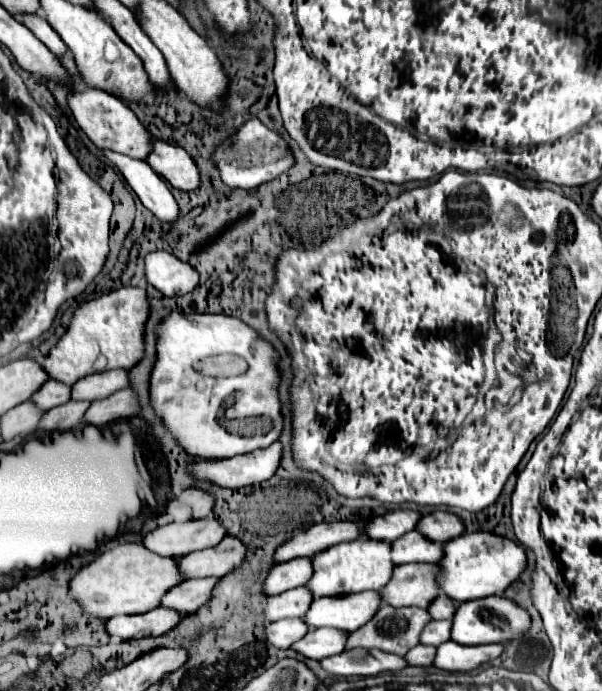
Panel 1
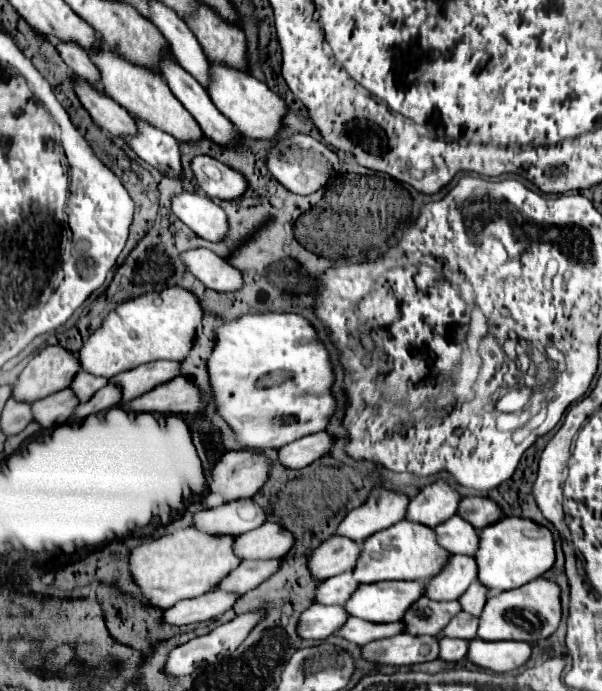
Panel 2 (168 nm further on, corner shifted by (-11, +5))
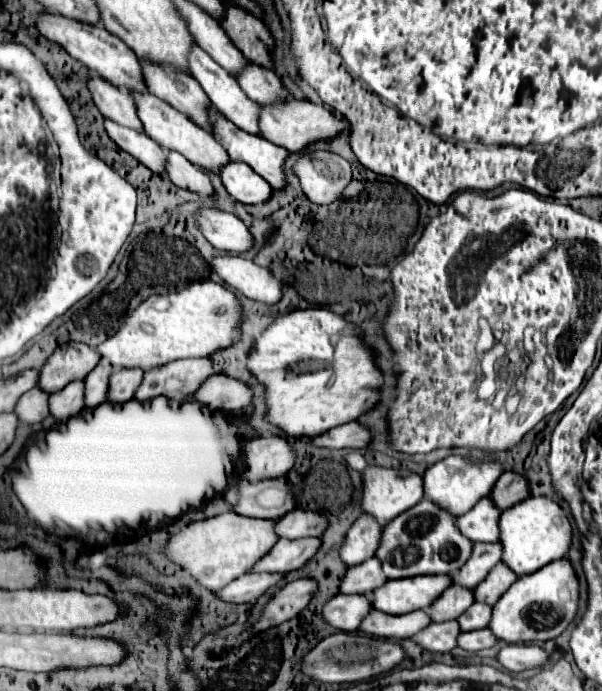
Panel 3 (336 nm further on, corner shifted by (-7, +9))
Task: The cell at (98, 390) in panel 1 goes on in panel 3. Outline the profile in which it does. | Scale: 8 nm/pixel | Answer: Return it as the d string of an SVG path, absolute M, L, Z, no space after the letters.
M212 358L176 360L172 364L166 364L164 368L146 372L134 398L142 402L156 396L166 396L182 402L214 374L218 374L218 370L214 368Z

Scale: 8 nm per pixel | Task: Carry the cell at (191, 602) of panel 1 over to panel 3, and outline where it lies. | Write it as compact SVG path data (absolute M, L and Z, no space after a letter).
M298 538L298 540L278 540L278 544L258 560L252 572L292 572L302 568L312 556L316 556L322 546L322 538Z

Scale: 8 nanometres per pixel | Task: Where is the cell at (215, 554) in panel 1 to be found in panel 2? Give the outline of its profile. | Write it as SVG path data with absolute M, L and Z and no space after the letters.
M266 522L260 528L246 532L244 536L238 536L234 540L234 554L240 560L272 560L284 556L288 548L292 546L292 536L288 532L274 524Z

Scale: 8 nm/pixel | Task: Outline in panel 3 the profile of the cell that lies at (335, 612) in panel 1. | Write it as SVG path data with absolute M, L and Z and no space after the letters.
M414 576L390 580L370 594L372 606L388 614L408 614L414 610L428 610L436 598L452 586L452 576Z

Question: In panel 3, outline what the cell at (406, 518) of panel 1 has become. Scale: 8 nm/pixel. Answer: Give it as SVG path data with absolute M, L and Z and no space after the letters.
M448 456L440 462L436 462L434 466L430 466L424 474L424 494L432 500L436 500L436 504L440 504L442 508L448 508L452 514L462 516L464 512L472 510L472 506L476 506L478 500L486 498L492 488L496 486L496 480L502 476L504 466L498 460L490 460L490 462L472 462L468 456Z

